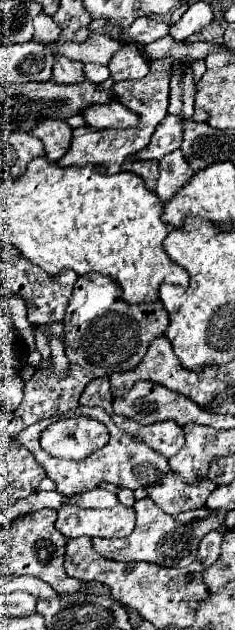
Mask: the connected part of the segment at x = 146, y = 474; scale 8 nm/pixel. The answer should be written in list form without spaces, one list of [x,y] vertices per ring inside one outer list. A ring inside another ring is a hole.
[[[78,407],[78,409],[72,409],[68,413],[62,413],[62,415],[54,415],[50,419],[44,419],[36,425],[30,425],[28,429],[24,429],[16,441],[20,445],[24,445],[26,449],[30,449],[36,457],[36,461],[42,465],[42,469],[46,471],[46,477],[50,477],[54,483],[56,483],[56,489],[64,495],[76,495],[76,493],[86,493],[90,489],[96,489],[100,487],[100,483],[114,483],[116,487],[126,487],[126,489],[138,489],[138,487],[144,487],[148,491],[148,497],[162,509],[166,511],[168,515],[174,515],[174,513],[182,513],[182,511],[190,511],[190,509],[200,509],[204,507],[204,501],[208,499],[208,495],[216,489],[216,483],[212,483],[210,479],[206,481],[200,481],[200,485],[188,485],[184,481],[180,481],[180,477],[176,477],[176,473],[172,473],[168,469],[168,459],[152,449],[148,449],[148,445],[144,445],[142,441],[134,441],[130,435],[126,435],[124,431],[116,429],[116,425],[112,423],[110,415],[96,407]],[[78,415],[88,415],[100,423],[104,423],[108,427],[108,433],[110,433],[110,441],[98,449],[94,455],[82,459],[82,461],[68,461],[68,459],[54,459],[54,457],[48,457],[48,453],[44,453],[40,449],[40,433],[50,425],[50,423],[56,423],[56,421],[64,421],[64,419],[72,419],[72,417],[78,417]]]

